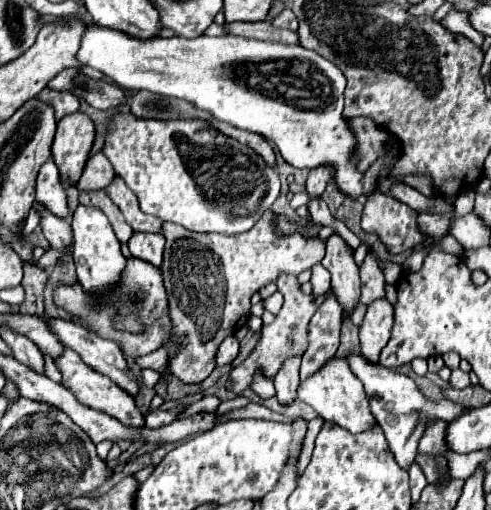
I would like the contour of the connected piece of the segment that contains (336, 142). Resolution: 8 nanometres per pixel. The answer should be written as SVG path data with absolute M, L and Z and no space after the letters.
M85 24L85 32L81 38L81 48L75 56L83 66L91 66L103 72L109 80L125 90L149 90L161 96L181 98L195 108L203 108L215 120L227 122L235 128L257 132L267 140L275 142L281 150L281 156L297 166L297 168L317 168L329 164L335 168L335 184L339 190L347 192L351 198L361 196L361 172L349 162L355 136L343 118L343 90L345 90L345 76L343 72L317 52L311 52L303 46L285 46L279 42L263 42L263 40L249 40L241 36L199 36L195 40L187 38L135 38L121 30L105 28L99 24Z

